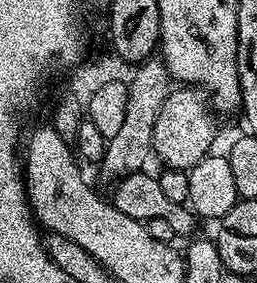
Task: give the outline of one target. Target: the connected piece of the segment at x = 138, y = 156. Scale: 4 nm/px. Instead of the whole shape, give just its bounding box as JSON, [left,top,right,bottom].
[100,59,172,179]

